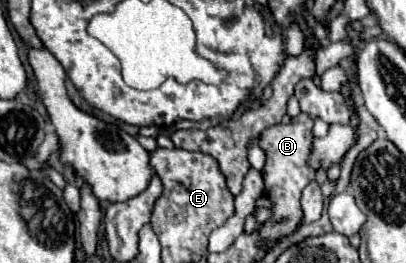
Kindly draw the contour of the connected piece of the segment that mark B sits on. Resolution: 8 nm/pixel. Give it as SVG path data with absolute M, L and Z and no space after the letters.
M298 114L290 124L274 124L266 128L260 136L260 148L266 152L266 166L262 170L262 178L268 190L268 198L274 202L272 218L264 222L258 230L264 234L264 240L276 242L280 236L292 234L302 218L300 194L308 182L314 180L314 170L308 166L308 146L312 146L312 126L314 120L308 114Z

